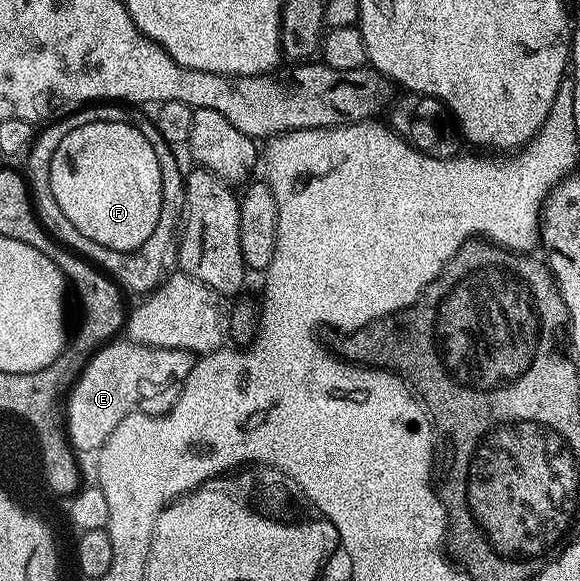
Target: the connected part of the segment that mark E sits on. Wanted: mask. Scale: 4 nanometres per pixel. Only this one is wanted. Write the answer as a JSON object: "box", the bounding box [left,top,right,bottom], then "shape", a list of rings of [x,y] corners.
{"box":[66,340,197,451],"shape":[[[112,340],[92,355],[80,378],[66,399],[66,425],[72,449],[99,451],[106,444],[110,432],[122,424],[128,414],[137,409],[144,385],[153,382],[156,386],[168,386],[171,382],[183,383],[194,368],[197,355],[182,348],[147,346],[131,340]]]}

